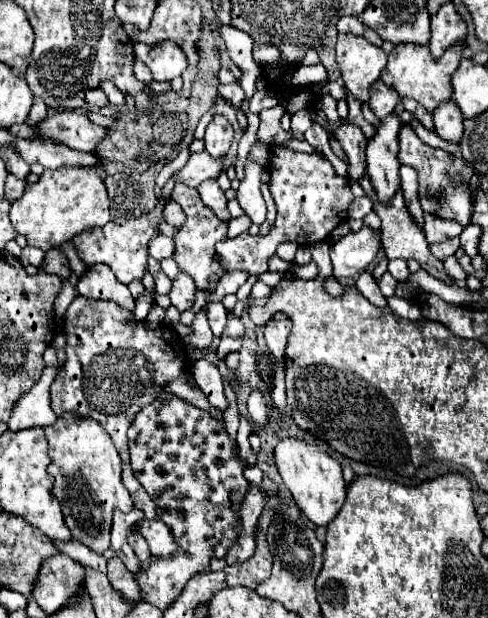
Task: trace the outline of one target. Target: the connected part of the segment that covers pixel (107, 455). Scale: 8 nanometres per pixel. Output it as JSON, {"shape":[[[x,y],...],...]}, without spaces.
{"shape":[[[61,413],[51,427],[55,433],[45,435],[51,457],[47,473],[51,473],[55,479],[53,495],[61,505],[63,519],[71,529],[73,539],[81,541],[95,553],[103,553],[109,549],[113,511],[121,509],[127,513],[133,507],[121,481],[121,457],[115,451],[111,437],[107,437],[103,425],[95,423],[95,419],[79,417],[77,413]]]}

